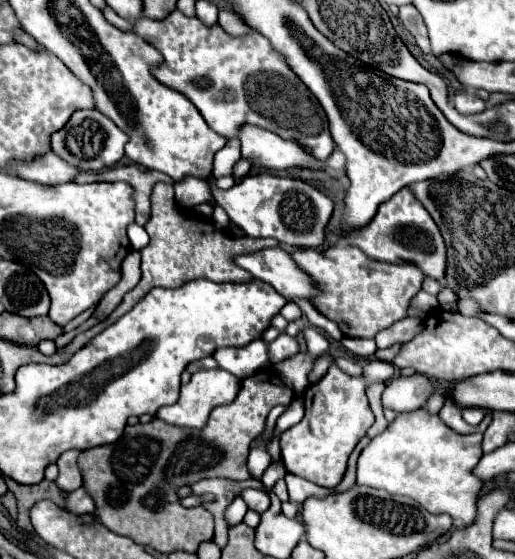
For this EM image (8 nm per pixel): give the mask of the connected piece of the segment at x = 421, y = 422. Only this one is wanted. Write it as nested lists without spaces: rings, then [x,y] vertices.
[[[418,408],[408,414],[398,414],[396,420],[370,444],[362,450],[356,468],[356,484],[372,488],[388,490],[390,494],[400,494],[416,500],[422,508],[432,514],[450,514],[458,528],[470,526],[476,520],[476,498],[484,482],[472,474],[472,468],[478,464],[482,456],[481,441],[483,433],[476,432],[470,436],[462,436],[452,432],[438,416],[428,414],[424,408]]]

